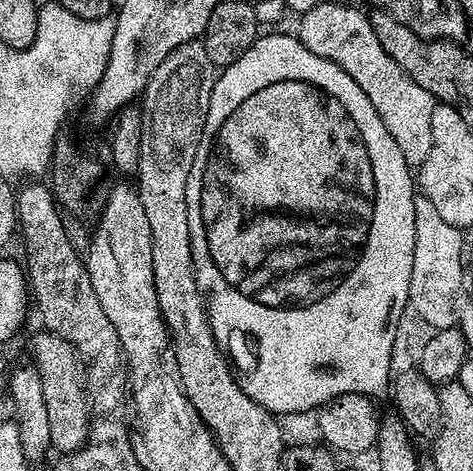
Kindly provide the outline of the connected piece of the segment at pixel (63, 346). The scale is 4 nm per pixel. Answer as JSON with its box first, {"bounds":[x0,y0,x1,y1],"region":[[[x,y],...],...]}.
{"bounds":[32,331,89,453],"region":[[[38,331],[33,340],[32,363],[37,364],[42,376],[43,398],[50,414],[50,442],[58,453],[78,452],[85,447],[89,437],[89,397],[85,391],[85,377],[77,352],[63,338],[51,332]]]}

